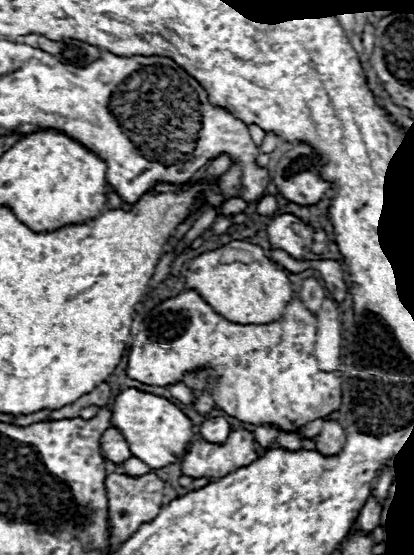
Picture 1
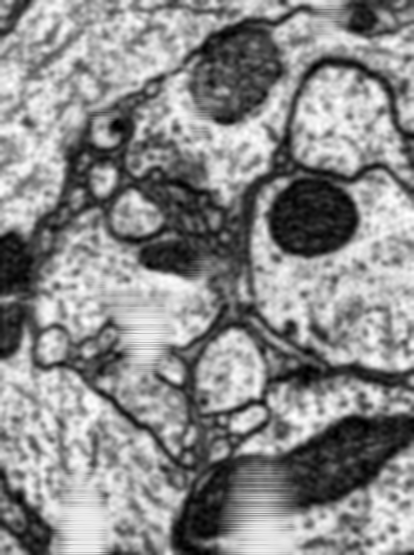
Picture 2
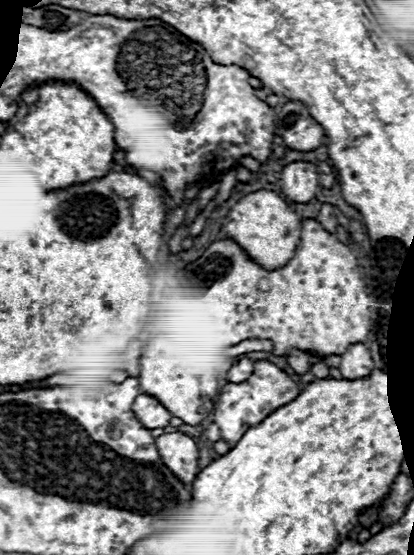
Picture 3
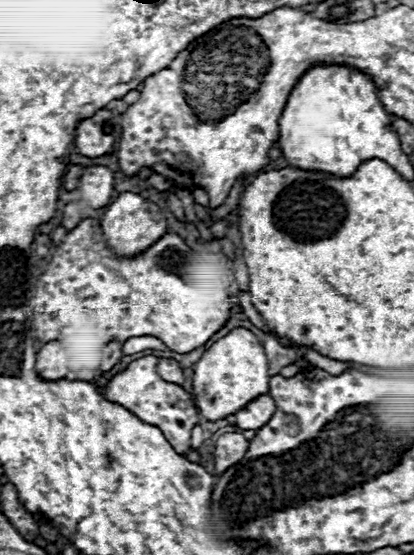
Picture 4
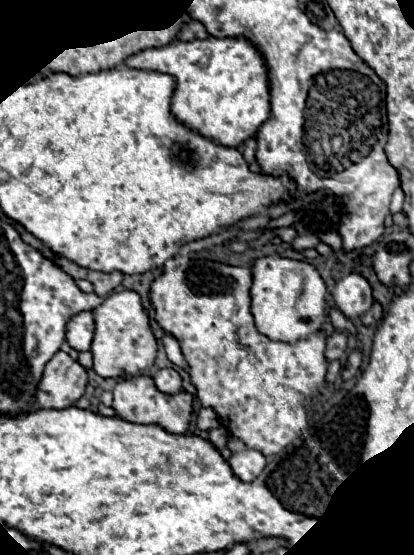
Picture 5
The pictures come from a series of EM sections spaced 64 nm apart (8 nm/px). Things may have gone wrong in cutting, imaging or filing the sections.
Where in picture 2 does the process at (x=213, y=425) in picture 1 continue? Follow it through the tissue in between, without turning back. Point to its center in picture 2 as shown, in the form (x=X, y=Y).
(x=170, y=368)

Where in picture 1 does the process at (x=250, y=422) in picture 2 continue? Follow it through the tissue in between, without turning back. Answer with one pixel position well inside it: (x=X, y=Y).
(x=114, y=445)

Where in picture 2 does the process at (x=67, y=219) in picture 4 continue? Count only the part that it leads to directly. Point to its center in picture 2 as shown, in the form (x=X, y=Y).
(x=76, y=199)

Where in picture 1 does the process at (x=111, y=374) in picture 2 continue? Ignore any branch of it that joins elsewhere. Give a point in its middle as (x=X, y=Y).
(x=204, y=460)

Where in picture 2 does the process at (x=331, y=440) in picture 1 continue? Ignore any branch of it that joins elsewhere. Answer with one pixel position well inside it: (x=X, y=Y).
(x=51, y=347)

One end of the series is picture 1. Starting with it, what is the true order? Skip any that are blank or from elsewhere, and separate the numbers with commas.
1, 5, 3, 4, 2

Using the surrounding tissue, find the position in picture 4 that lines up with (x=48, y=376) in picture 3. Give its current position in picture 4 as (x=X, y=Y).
(x=356, y=368)

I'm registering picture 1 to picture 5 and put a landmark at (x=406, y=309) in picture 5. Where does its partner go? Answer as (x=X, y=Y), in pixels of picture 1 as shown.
(x=338, y=211)

